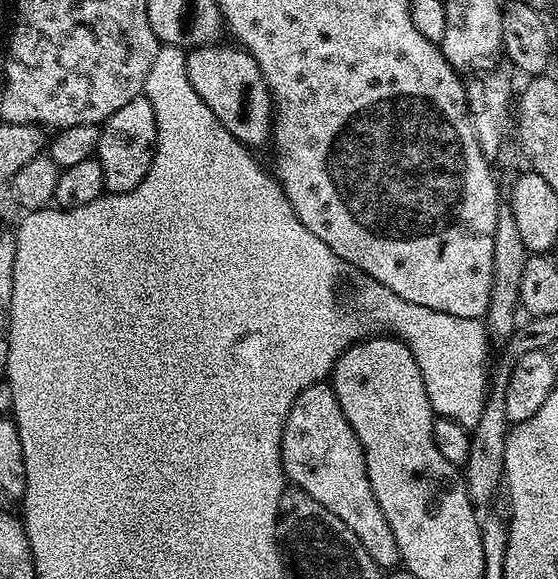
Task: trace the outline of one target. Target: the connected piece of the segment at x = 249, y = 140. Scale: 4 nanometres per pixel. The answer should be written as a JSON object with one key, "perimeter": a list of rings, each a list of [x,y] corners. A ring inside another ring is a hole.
{"perimeter":[[[232,44],[199,45],[186,52],[187,79],[199,94],[199,99],[211,107],[211,115],[223,123],[225,130],[246,147],[268,146],[273,132],[273,96],[251,54]]]}

